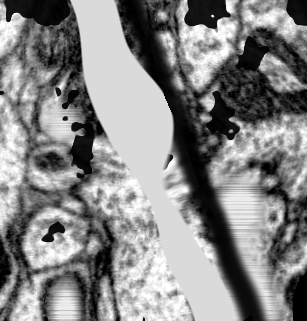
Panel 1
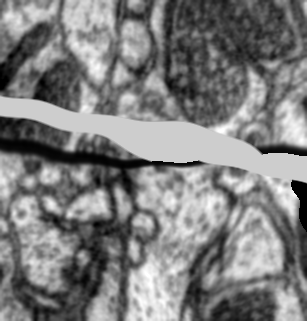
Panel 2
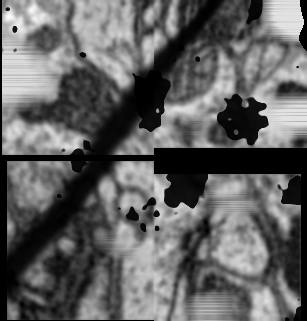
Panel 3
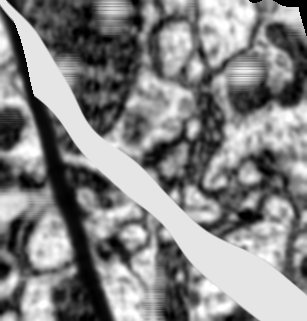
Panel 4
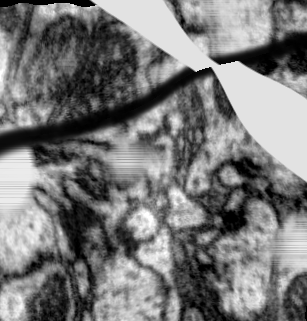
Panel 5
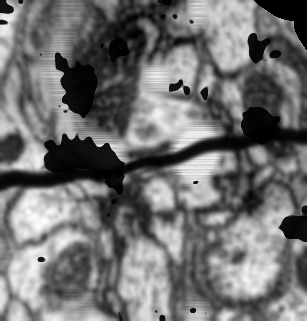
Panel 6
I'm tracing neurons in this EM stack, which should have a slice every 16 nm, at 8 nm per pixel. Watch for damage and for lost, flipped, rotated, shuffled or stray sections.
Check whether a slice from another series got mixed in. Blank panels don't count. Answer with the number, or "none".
none

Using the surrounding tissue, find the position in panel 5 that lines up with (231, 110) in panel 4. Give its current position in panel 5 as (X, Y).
(214, 111)

